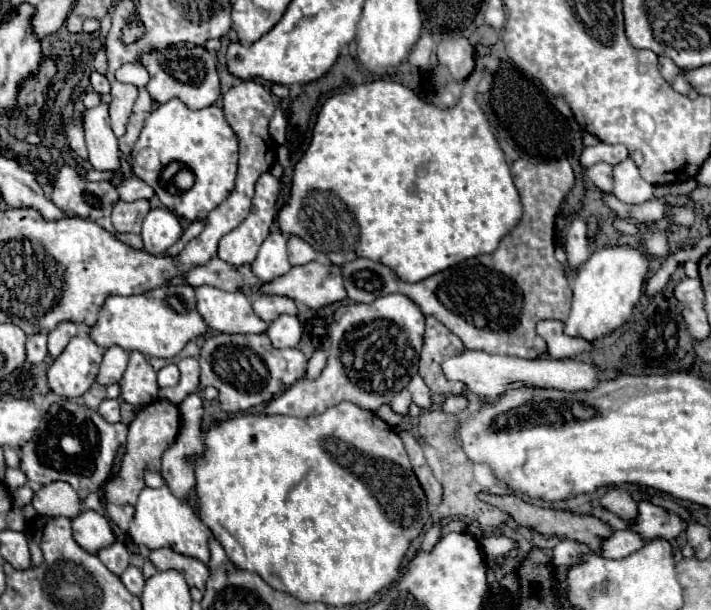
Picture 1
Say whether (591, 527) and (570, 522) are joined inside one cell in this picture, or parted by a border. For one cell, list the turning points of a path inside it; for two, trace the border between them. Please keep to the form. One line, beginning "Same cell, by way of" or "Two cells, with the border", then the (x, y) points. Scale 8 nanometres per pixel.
Same cell, by way of (581, 523)

